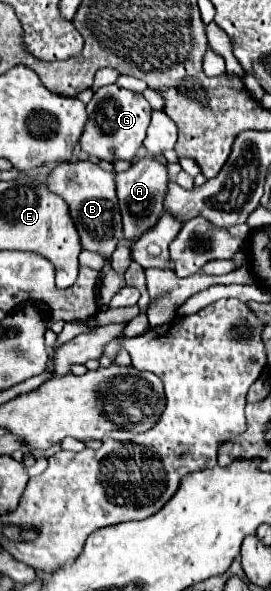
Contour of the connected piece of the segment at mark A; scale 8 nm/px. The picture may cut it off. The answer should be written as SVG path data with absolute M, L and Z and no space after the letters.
M141 158L127 172L115 174L117 198L123 216L123 232L127 240L137 240L145 230L149 230L159 220L163 212L163 196L167 190L167 182L169 182L167 166L157 162L155 158Z

